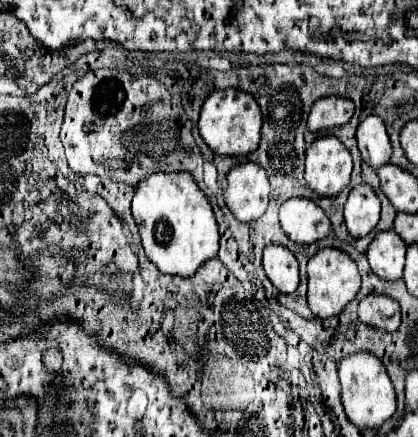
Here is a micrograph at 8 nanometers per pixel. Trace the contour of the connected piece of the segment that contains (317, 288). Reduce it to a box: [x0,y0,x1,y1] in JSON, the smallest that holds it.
[308,248,360,320]

